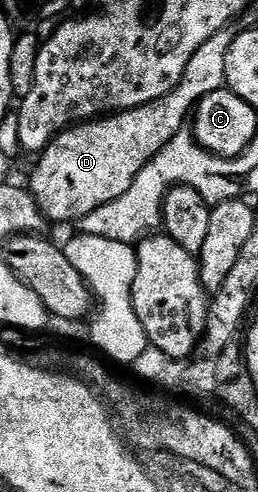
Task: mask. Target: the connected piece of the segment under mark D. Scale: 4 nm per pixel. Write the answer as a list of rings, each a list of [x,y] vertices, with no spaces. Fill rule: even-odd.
[[[220,30],[186,64],[182,80],[166,96],[133,110],[101,116],[64,131],[39,155],[30,189],[38,208],[49,223],[72,222],[84,218],[98,207],[113,202],[134,184],[138,172],[179,130],[185,129],[197,102],[210,92],[225,89],[226,56],[237,31]],[[188,118],[188,119],[187,119]],[[186,121],[186,122],[184,122]]]

